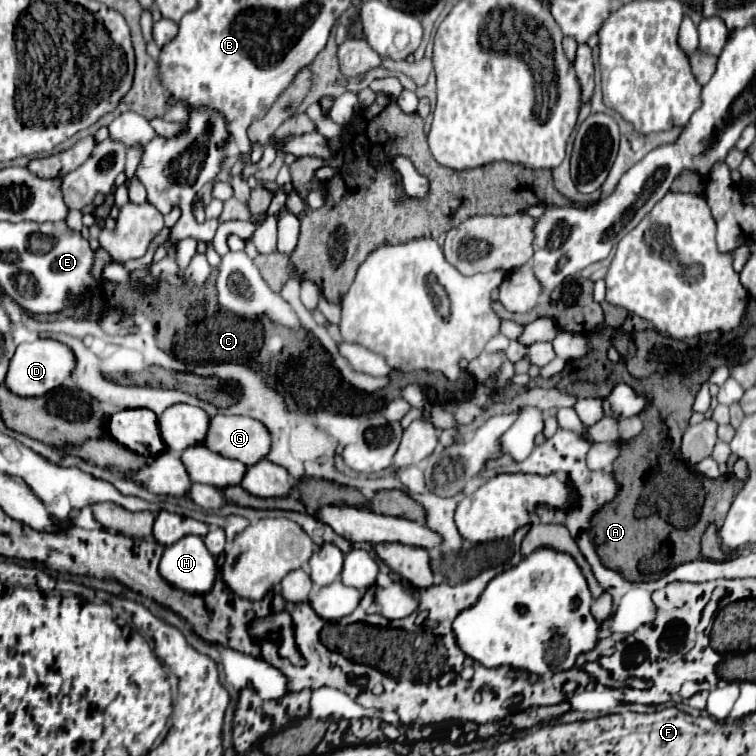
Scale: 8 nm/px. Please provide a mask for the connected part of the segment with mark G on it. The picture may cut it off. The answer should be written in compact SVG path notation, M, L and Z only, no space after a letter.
M214 415L210 417L204 447L214 453L222 453L228 459L252 465L264 459L270 451L270 433L260 421L250 417Z

